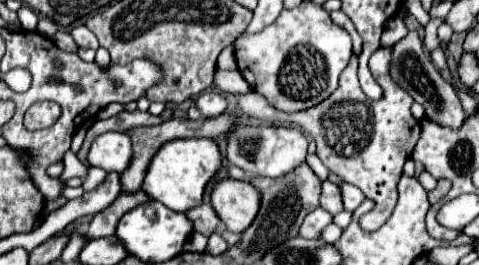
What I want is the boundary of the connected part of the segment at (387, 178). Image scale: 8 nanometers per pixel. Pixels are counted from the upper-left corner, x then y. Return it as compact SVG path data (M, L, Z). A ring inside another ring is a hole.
M353 55L347 69L339 77L339 89L333 93L333 105L329 97L313 109L289 115L273 109L259 93L247 93L245 97L237 99L241 109L251 117L265 121L269 125L299 125L319 143L317 151L327 169L339 175L345 183L357 185L367 199L375 201L373 211L365 213L365 217L359 219L365 231L375 231L387 221L397 201L397 181L403 173L403 165L411 157L411 151L421 133L417 119L409 111L413 103L411 95L395 81L391 81L391 77L389 87L383 93L383 99L367 99L359 87L357 57Z

